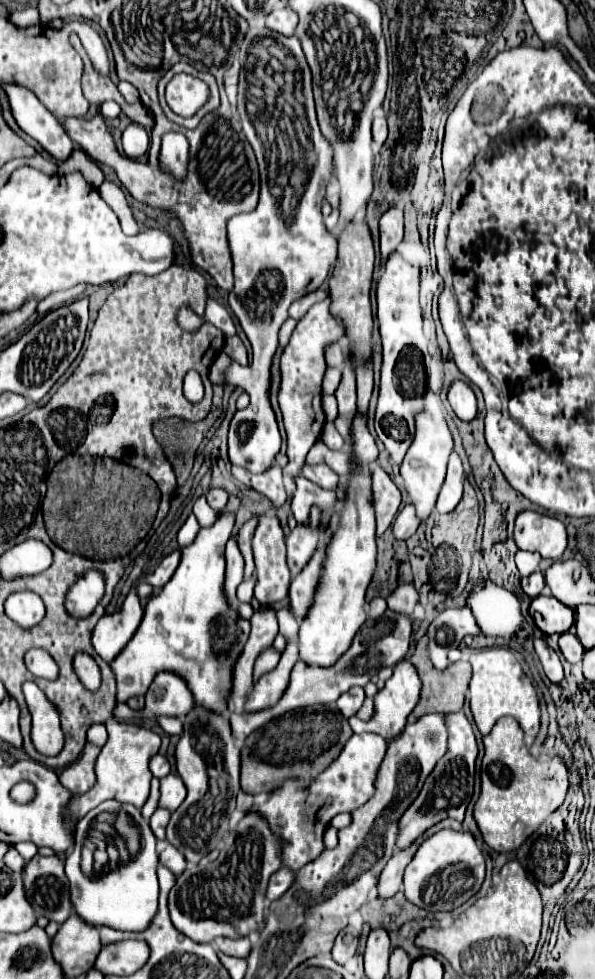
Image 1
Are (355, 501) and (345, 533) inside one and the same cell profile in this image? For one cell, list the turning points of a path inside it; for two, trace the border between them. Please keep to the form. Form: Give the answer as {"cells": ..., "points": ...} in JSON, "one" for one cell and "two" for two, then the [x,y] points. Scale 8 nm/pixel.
{"cells":"one","points":[[352,521]]}

